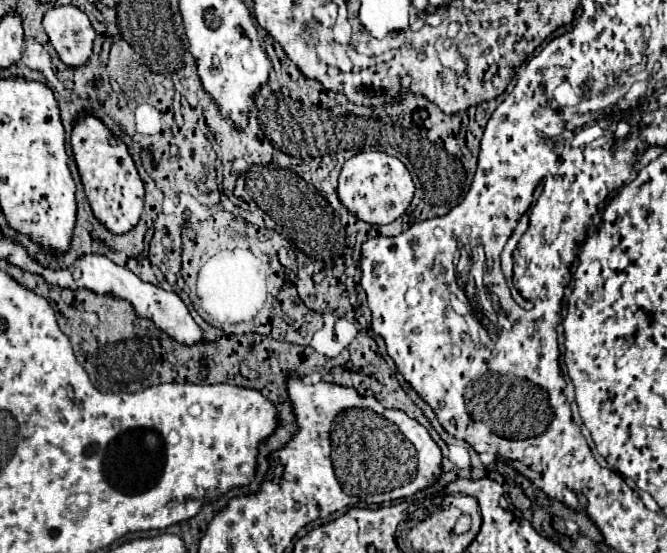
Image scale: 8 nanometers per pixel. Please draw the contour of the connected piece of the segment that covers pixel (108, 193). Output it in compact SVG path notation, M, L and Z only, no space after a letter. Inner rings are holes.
M82 111L76 117L72 129L72 153L94 215L108 227L110 233L128 233L140 219L144 205L144 185L124 141L114 137L96 115Z

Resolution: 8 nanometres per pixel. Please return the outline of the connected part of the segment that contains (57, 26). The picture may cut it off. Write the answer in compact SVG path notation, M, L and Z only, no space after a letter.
M56 5L48 9L44 15L44 29L66 65L80 67L88 61L96 31L82 9L74 5Z

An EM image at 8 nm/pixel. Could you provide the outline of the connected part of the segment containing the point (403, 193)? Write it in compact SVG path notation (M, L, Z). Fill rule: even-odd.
M380 151L358 153L342 167L338 179L338 197L358 219L372 225L386 225L408 209L414 197L414 181L400 159Z

